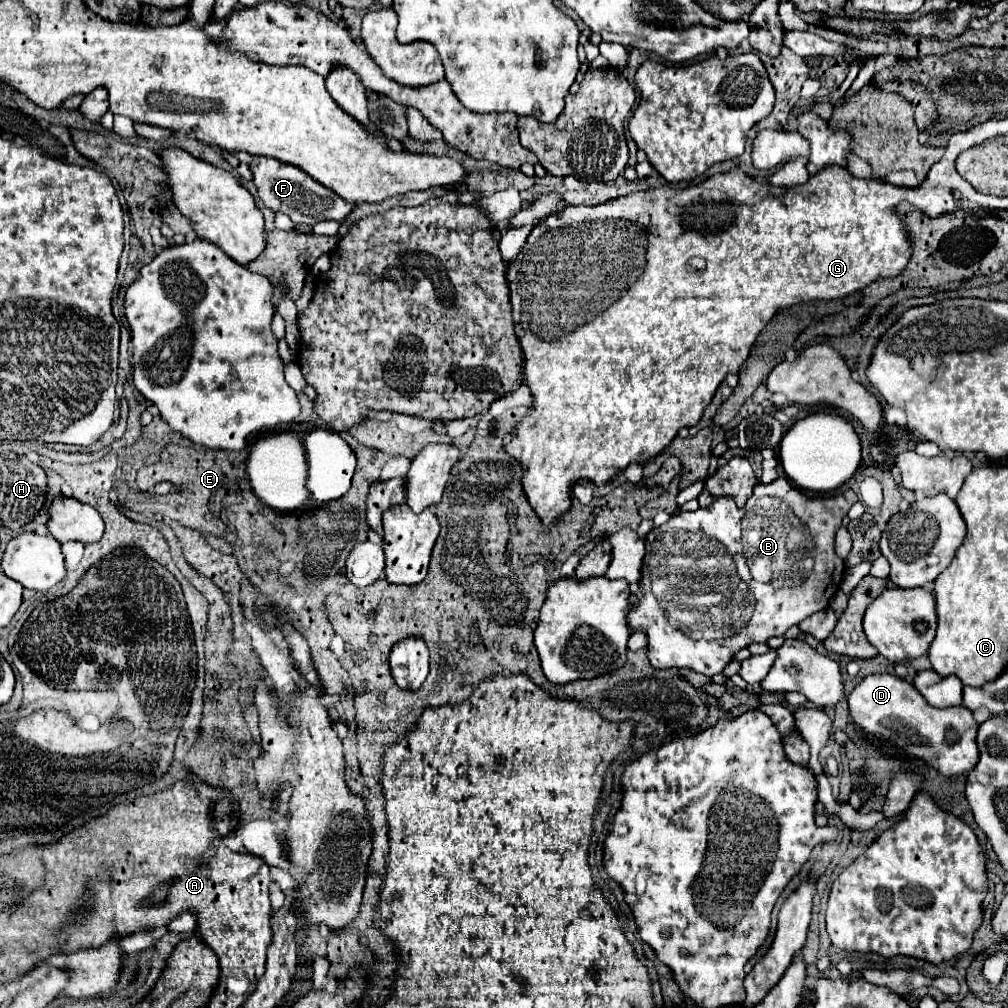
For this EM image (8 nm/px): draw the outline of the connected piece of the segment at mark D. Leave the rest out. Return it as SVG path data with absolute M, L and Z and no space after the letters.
M867 675L849 695L851 719L869 735L891 741L909 757L919 757L945 775L969 773L977 761L977 723L973 713L959 705L949 709L931 707L919 691L897 675Z

